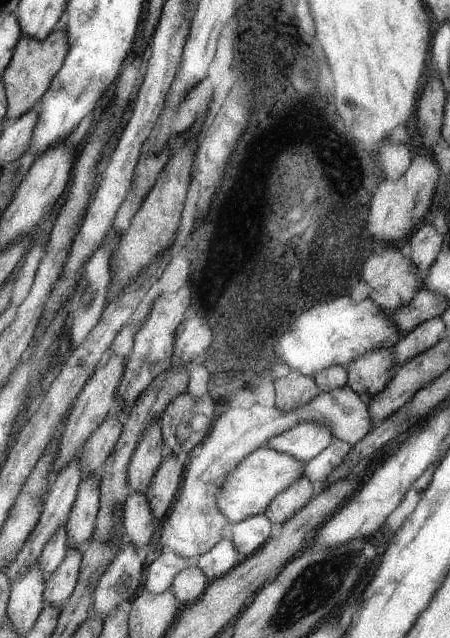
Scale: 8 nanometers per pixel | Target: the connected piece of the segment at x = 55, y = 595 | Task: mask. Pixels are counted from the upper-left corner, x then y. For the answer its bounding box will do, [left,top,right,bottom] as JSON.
[45,549,82,606]

